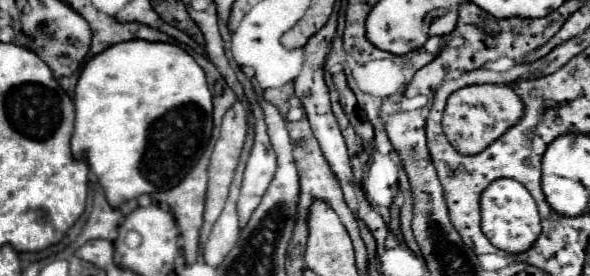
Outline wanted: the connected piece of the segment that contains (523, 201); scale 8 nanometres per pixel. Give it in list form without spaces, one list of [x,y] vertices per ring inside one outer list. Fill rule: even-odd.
[[[492,182],[482,194],[482,232],[496,248],[510,254],[528,252],[536,244],[538,236],[542,234],[538,208],[530,192],[520,182]]]

